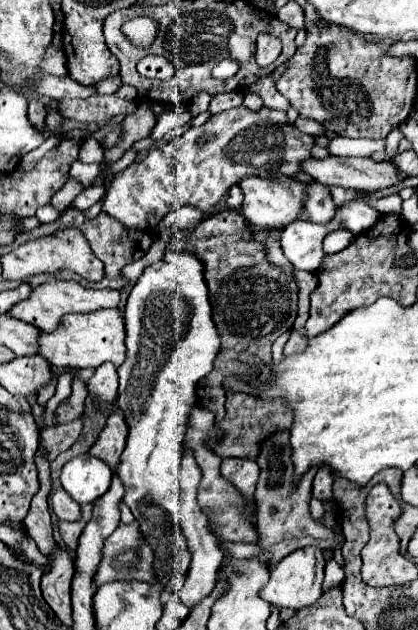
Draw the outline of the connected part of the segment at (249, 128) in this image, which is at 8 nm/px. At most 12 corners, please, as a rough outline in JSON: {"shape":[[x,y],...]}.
{"shape":[[243,105],[151,149],[103,211],[153,229],[245,177],[293,177],[313,137]]}

